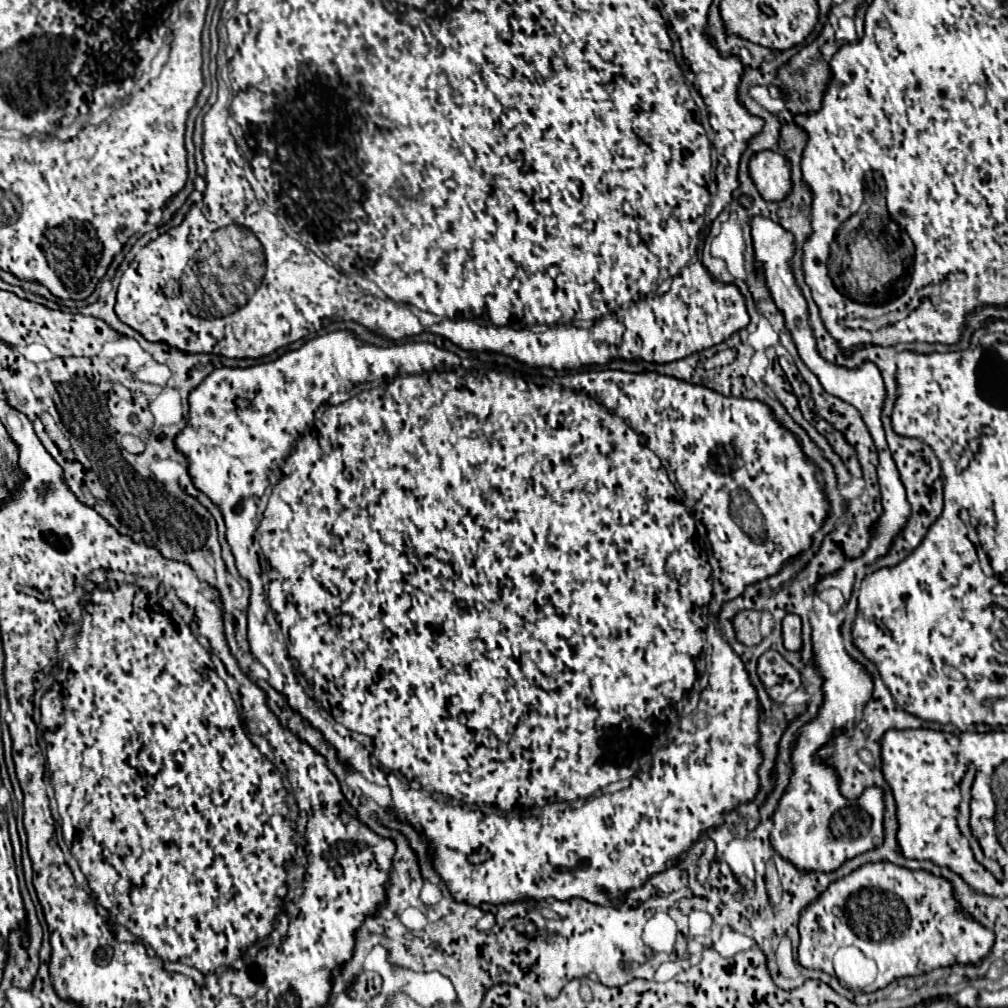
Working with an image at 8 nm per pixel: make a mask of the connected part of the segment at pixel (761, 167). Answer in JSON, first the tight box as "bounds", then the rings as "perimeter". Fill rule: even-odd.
{"bounds":[750,150,792,200],"perimeter":[[[762,150],[750,160],[750,178],[764,200],[784,200],[792,188],[790,164],[774,150]]]}

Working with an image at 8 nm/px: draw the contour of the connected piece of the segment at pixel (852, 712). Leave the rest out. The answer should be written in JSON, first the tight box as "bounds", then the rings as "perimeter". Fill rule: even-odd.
{"bounds":[770,594,884,872],"perimeter":[[[814,594],[810,624],[814,638],[814,664],[824,676],[824,704],[818,718],[800,730],[798,744],[792,752],[794,776],[774,814],[770,842],[780,852],[780,856],[790,860],[800,870],[830,872],[848,858],[880,846],[878,836],[884,836],[884,790],[870,786],[864,790],[858,802],[850,802],[840,794],[840,782],[836,782],[832,766],[818,756],[818,750],[832,742],[838,732],[854,732],[856,722],[862,718],[864,704],[870,700],[872,678],[866,668],[844,648],[840,632],[844,624],[844,612],[832,614],[828,604],[822,602],[818,594]]]}

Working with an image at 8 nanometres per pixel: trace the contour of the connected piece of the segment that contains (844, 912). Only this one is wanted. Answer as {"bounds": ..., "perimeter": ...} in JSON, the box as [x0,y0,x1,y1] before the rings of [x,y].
{"bounds":[798,862,994,992],"perimeter":[[[868,862],[832,882],[802,910],[798,928],[798,962],[804,968],[816,968],[834,976],[832,958],[842,946],[856,946],[866,956],[874,958],[878,976],[866,986],[866,992],[880,990],[896,978],[926,974],[954,962],[978,964],[994,944],[992,930],[968,918],[948,878],[934,876],[928,870],[892,866],[892,862]]]}

